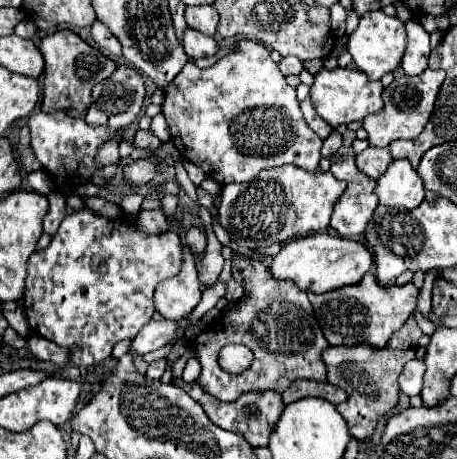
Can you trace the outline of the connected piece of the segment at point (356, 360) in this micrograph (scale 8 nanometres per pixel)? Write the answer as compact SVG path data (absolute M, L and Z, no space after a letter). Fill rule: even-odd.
M410 316L408 322L402 326L402 330L392 334L392 338L388 340L384 348L374 348L368 342L360 342L356 346L334 346L334 348L330 346L324 350L322 360L328 370L328 382L344 388L348 394L348 400L336 406L336 410L342 414L342 418L348 424L350 434L356 440L364 440L372 436L378 418L396 406L398 390L400 390L398 374L402 372L404 364L414 358L420 336L422 332L416 326L414 316ZM356 392L358 392L358 404L356 404Z

